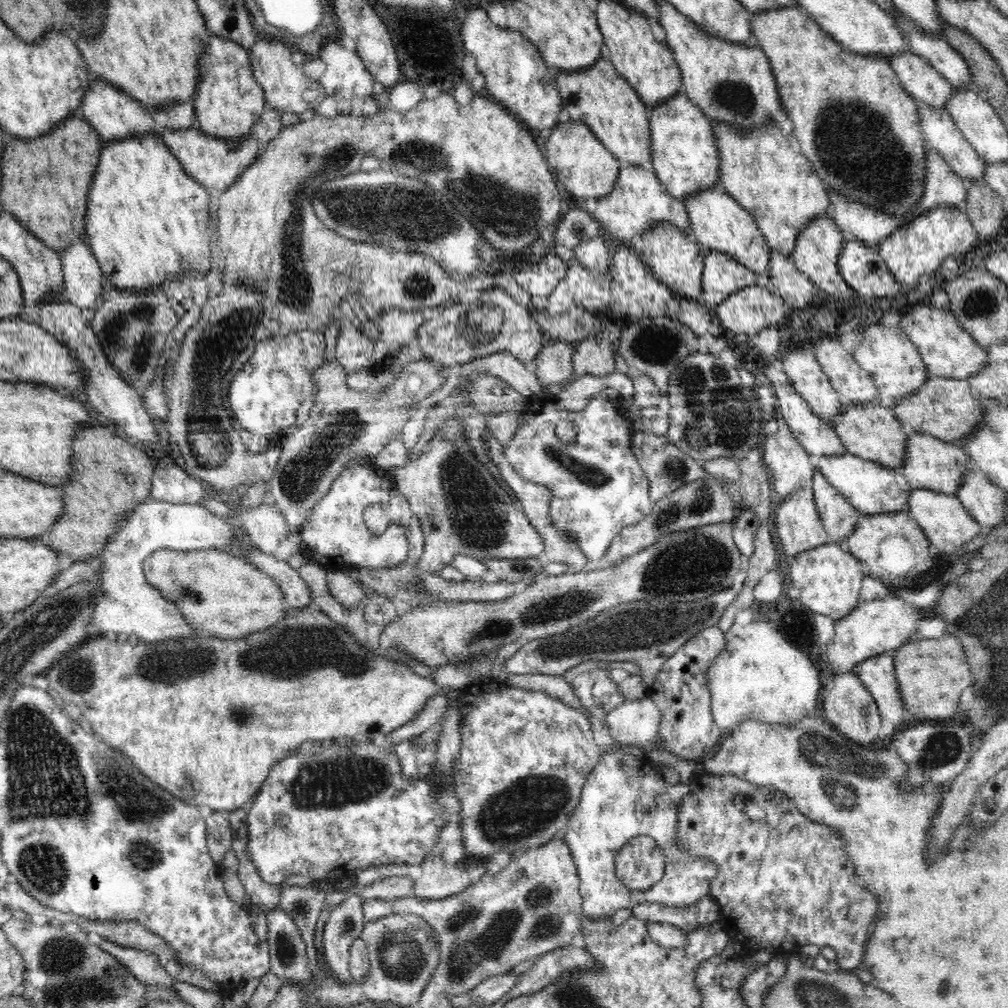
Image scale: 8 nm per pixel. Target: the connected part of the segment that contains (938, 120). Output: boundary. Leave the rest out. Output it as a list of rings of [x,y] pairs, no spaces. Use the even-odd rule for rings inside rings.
[[[914,99],[914,103],[918,105],[920,127],[924,131],[924,138],[928,144],[934,147],[944,157],[944,160],[951,166],[951,169],[963,178],[966,186],[968,182],[983,182],[986,161],[975,151],[975,148],[966,138],[964,138],[962,131],[958,129],[950,113],[939,108],[932,108],[918,99]]]

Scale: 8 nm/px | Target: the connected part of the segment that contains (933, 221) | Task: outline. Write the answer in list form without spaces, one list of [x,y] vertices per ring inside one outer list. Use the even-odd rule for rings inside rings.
[[[938,206],[928,212],[915,214],[910,222],[904,222],[894,230],[877,248],[886,264],[887,270],[906,286],[918,286],[921,276],[936,275],[942,264],[954,255],[960,259],[973,252],[980,244],[978,231],[974,228],[968,214],[953,206]]]

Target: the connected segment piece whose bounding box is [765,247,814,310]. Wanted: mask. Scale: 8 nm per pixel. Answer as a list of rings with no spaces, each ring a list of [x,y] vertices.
[[[771,247],[770,277],[768,285],[780,298],[786,300],[794,310],[804,310],[812,302],[814,284],[798,271],[791,259],[784,257]]]

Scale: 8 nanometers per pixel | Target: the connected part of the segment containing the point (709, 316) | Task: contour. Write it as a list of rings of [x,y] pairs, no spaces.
[[[683,297],[678,299],[679,312],[674,317],[675,320],[688,326],[698,336],[704,336],[706,332],[716,338],[720,336],[721,322],[712,310],[696,300],[690,301]]]

